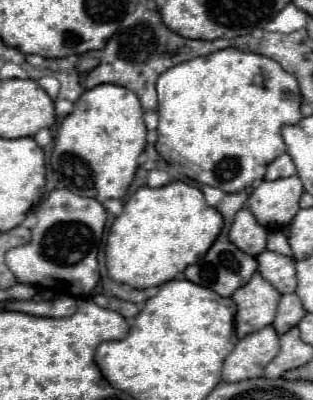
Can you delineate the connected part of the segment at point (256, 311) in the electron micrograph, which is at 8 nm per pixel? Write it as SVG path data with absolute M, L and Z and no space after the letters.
M255 273L247 285L235 291L233 301L237 303L235 315L237 337L243 339L253 331L271 325L279 297L281 295L275 291L275 287L271 287L259 273Z

